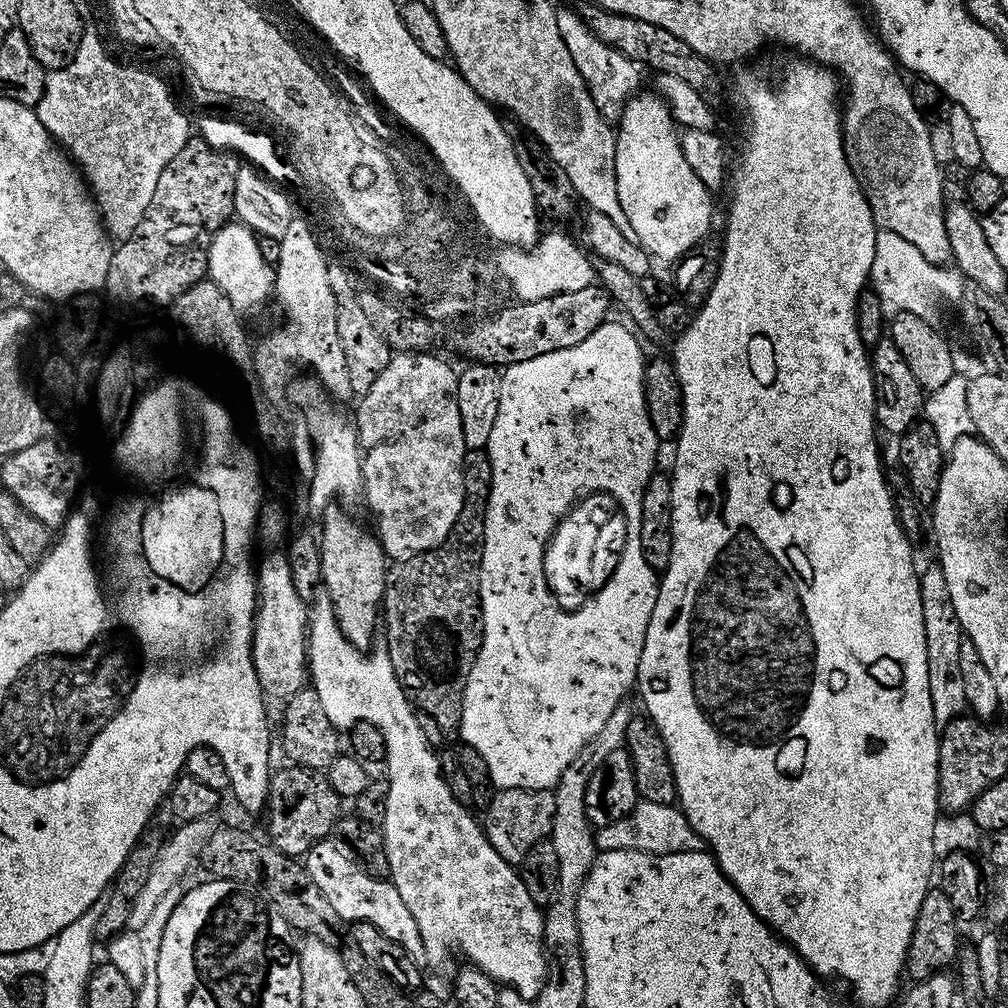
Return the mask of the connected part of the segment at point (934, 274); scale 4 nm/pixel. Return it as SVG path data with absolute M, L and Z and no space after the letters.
M885 228L877 231L870 288L880 300L880 308L885 317L897 316L899 312L913 312L923 320L935 321L936 307L939 306L940 299L943 296L956 298L961 292L961 277L955 271L952 273L947 272L948 270L939 264L926 262L926 258L922 258L922 250L910 246L906 238L898 238L898 234Z

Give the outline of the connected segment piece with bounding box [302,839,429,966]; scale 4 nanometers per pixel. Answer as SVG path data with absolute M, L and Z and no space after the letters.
M331 839L317 840L303 857L302 863L314 886L326 894L330 906L338 910L344 921L365 920L378 926L378 930L382 930L386 938L398 942L398 946L402 946L402 950L406 950L406 954L410 954L416 964L427 965L429 959L424 952L422 934L418 934L418 922L414 922L414 914L410 914L406 902L402 902L402 894L398 894L398 890L388 880L379 880L366 874L339 843L332 843Z

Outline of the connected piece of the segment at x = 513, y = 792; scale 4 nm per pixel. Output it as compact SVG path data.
M502 788L488 804L488 813L482 816L482 827L490 846L502 854L507 864L519 866L535 844L543 844L551 837L554 826L554 791L547 788Z

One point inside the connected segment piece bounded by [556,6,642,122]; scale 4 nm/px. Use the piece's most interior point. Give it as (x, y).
(611, 76)

